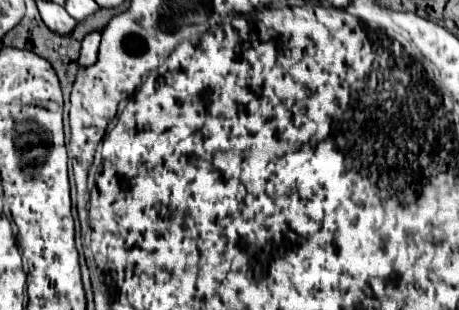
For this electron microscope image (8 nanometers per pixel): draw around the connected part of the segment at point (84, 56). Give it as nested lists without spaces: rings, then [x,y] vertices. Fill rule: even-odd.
[[[93,30],[83,38],[81,46],[81,56],[79,56],[79,66],[91,66],[97,60],[99,52],[99,42],[101,42],[101,32]]]

